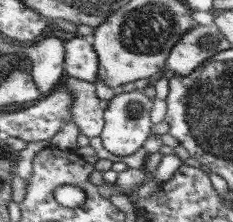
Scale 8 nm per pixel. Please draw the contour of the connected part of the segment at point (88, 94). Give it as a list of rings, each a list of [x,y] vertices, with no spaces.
[[[66,76],[63,84],[73,95],[71,114],[80,133],[92,138],[99,137],[105,127],[105,109],[96,95],[94,82]]]

